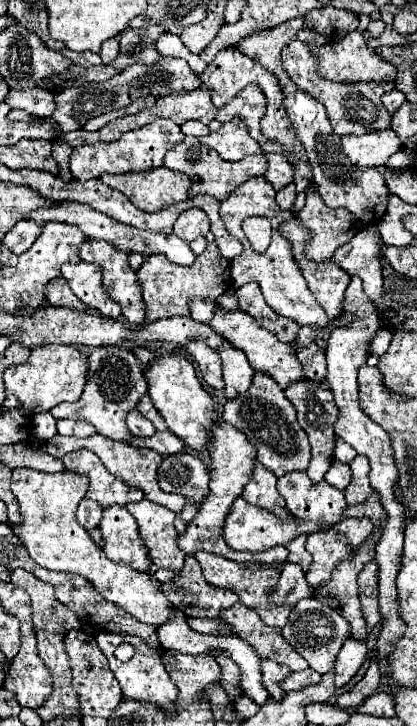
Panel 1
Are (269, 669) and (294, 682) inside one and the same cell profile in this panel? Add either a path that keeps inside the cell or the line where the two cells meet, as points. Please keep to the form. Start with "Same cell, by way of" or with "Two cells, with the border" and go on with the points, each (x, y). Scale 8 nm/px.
Two cells, with the border (284, 693), (283, 690), (281, 690), (279, 684), (285, 678), (287, 678), (287, 676), (291, 675), (292, 672)

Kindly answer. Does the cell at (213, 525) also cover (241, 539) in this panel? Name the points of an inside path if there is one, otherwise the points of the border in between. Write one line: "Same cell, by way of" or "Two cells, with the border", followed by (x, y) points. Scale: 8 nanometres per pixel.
Two cells, with the border (233, 504), (224, 523), (223, 536), (225, 537), (225, 542), (236, 551), (263, 553), (267, 550)

